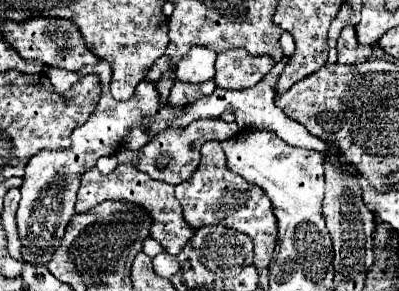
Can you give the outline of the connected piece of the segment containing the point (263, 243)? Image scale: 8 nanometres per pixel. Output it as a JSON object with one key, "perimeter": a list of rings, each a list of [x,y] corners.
{"perimeter":[[[220,141],[204,143],[202,161],[198,169],[192,173],[192,179],[188,179],[188,183],[176,185],[176,199],[180,201],[184,209],[184,219],[190,223],[190,227],[198,229],[204,225],[220,223],[224,227],[248,235],[254,243],[254,267],[258,271],[268,267],[272,251],[278,241],[278,225],[276,225],[276,215],[272,211],[272,203],[260,187],[228,171],[226,155],[220,147]]]}

